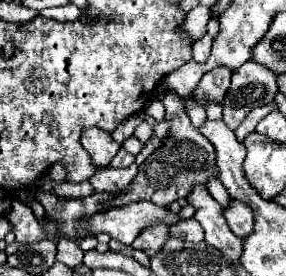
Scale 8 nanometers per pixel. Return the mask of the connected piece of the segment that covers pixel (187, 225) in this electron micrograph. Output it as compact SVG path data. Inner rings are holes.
M182 219L178 225L172 225L170 227L170 235L176 237L176 239L192 241L192 243L202 243L204 241L202 227L198 225L196 219Z

